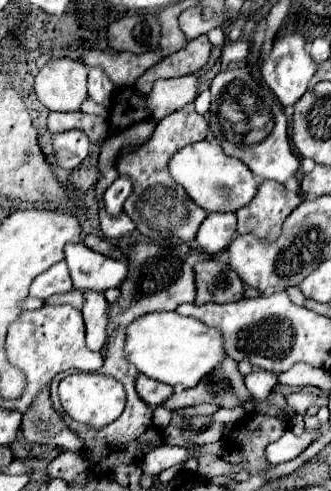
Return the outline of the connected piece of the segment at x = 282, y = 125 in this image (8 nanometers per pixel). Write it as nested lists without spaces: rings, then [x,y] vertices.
[[[279,108],[279,112],[273,112],[275,118],[275,126],[273,132],[259,144],[231,144],[229,140],[221,140],[221,146],[225,150],[225,154],[239,158],[241,162],[245,162],[251,172],[263,180],[275,180],[275,182],[285,182],[287,178],[291,178],[297,168],[299,168],[299,160],[297,156],[293,156],[291,148],[289,148],[289,138],[287,138],[287,120],[283,110]]]

